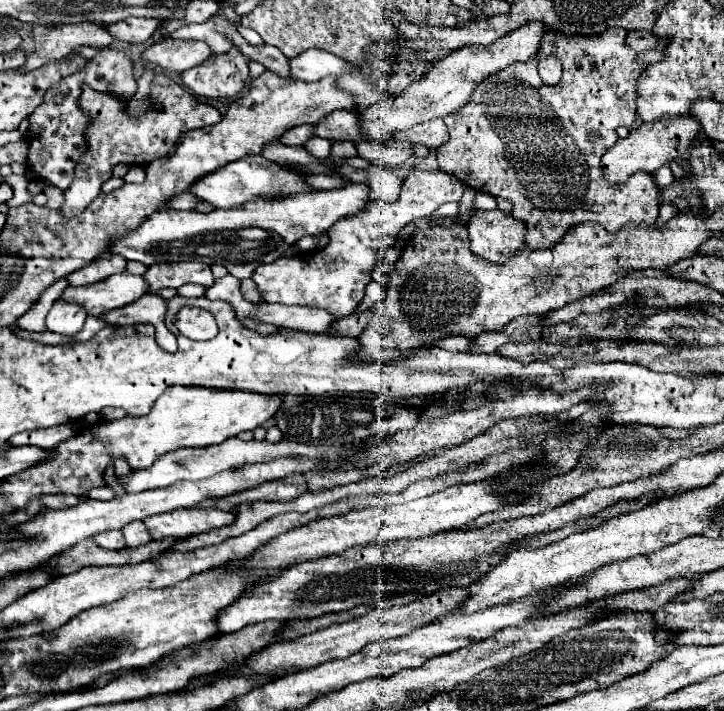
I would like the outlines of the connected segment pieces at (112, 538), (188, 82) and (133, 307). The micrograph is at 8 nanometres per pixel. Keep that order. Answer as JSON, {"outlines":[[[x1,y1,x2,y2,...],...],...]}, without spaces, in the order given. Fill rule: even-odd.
{"outlines":[[[110,530,110,532,96,534,94,542,104,550,124,550,124,548,128,548,120,530]],[[232,48,222,56,210,56,200,66,180,74,184,86,202,98,238,98,250,80,246,56]],[[148,292,126,308,118,308,112,314,106,312,106,316,102,316,102,320,110,322,114,326,128,326,128,324,136,326,142,322,150,322,150,324,158,326,160,322,164,322,164,316,166,316,166,300,158,294]]]}

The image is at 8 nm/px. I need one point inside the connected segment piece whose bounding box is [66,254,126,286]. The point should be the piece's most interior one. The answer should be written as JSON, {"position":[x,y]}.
{"position":[105,266]}

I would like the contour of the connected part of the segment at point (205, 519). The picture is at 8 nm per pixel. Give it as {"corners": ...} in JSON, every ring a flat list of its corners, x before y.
{"corners":[[180,508,158,516,148,516,144,524,148,526,152,538,160,540,186,540,190,536,198,536,202,532,224,528,234,524,236,516,232,512,224,512,218,508]]}

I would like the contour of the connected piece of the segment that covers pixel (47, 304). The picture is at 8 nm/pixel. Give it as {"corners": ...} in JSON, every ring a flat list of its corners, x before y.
{"corners":[[58,280,58,284,50,286,50,290,46,290,40,298,32,305,32,307,22,315,16,322,22,330,30,332,42,332,46,330,45,318,52,304,56,302,56,298,60,296,62,288,66,288,66,280]]}

